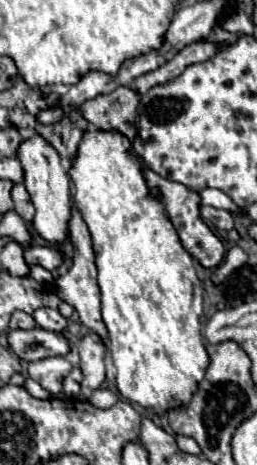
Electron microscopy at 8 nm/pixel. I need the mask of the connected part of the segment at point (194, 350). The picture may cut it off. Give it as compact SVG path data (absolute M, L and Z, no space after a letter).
M84 131L78 143L78 151L72 159L72 165L68 169L68 177L72 181L72 201L76 205L76 209L80 211L84 223L90 229L90 237L92 237L92 249L96 255L96 267L98 267L98 285L102 291L102 319L106 323L108 329L108 337L110 337L110 353L116 365L116 385L118 391L124 399L128 399L130 403L138 403L142 407L146 407L148 411L154 413L164 413L168 409L186 405L192 397L192 393L196 391L198 383L204 379L206 367L208 367L208 353L204 347L204 339L200 335L200 315L202 315L202 283L196 277L196 267L192 257L188 255L188 251L182 247L178 233L174 229L174 225L170 223L168 215L166 215L166 207L160 199L158 193L154 193L144 179L144 161L142 157L138 157L132 149L132 141L128 137L124 137L118 131Z

